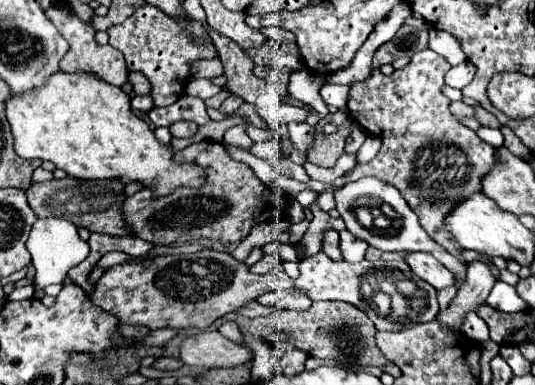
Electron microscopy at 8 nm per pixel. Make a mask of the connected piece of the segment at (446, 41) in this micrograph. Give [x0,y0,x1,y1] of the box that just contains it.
[430,27,466,66]

